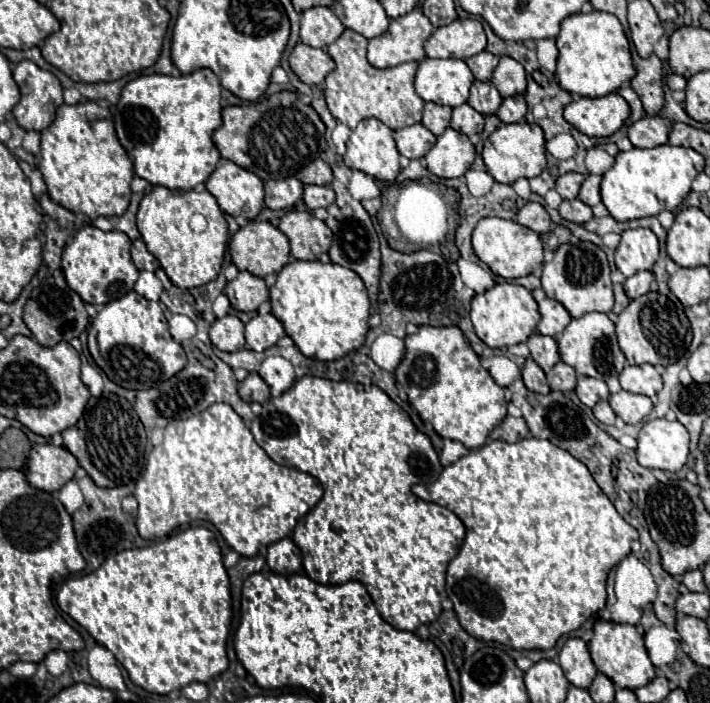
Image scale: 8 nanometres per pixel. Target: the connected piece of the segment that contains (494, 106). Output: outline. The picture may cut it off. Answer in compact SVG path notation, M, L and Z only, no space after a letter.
M475 81L471 85L471 95L467 103L481 115L493 115L499 109L501 101L503 97L499 95L499 91L493 87L491 81Z

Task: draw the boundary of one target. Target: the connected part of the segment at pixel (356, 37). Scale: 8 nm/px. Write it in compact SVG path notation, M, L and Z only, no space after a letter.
M345 29L345 33L327 47L327 53L333 57L335 69L325 79L325 101L331 115L339 123L345 123L353 129L359 121L375 117L383 121L389 129L397 131L421 121L425 101L413 89L417 63L403 63L391 69L371 67L365 57L367 39L351 29Z

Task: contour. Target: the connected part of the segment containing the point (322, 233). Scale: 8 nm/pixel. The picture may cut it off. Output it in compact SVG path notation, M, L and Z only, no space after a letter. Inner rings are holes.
M287 211L279 221L279 231L283 231L291 243L291 255L295 259L313 261L325 255L331 245L331 229L319 221L309 211ZM317 245L317 253L315 253Z

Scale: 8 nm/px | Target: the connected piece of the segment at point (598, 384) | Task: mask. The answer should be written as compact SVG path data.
M577 375L575 393L577 393L579 401L585 403L587 407L593 407L597 401L605 401L609 397L609 389L607 389L605 381L585 377L585 375Z

